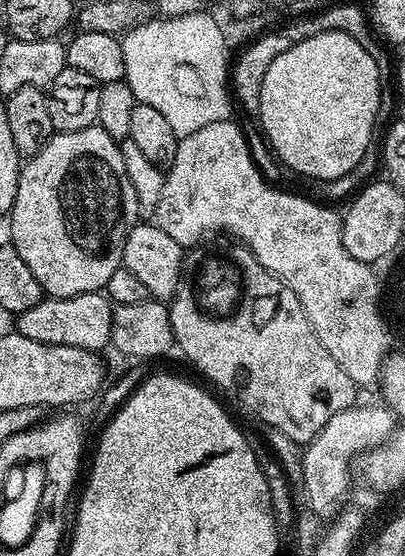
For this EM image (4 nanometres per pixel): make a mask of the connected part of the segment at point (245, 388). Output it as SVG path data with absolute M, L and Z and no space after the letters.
M238 240L227 242L211 242L208 246L199 244L186 255L179 291L169 302L175 346L213 385L220 386L227 394L232 394L245 409L255 410L256 416L263 421L264 427L277 428L278 431L285 432L285 435L289 436L291 440L300 444L312 442L321 432L321 428L325 428L325 424L329 424L329 420L333 420L333 416L337 416L337 412L348 410L350 406L356 405L356 384L353 380L349 380L349 376L345 376L341 364L337 364L337 360L333 360L333 356L329 356L329 352L325 352L325 344L321 344L321 340L317 340L317 332L313 332L313 324L309 324L309 316L305 316L305 308L301 308L301 300L297 300L295 293L276 274L270 274L242 242Z

